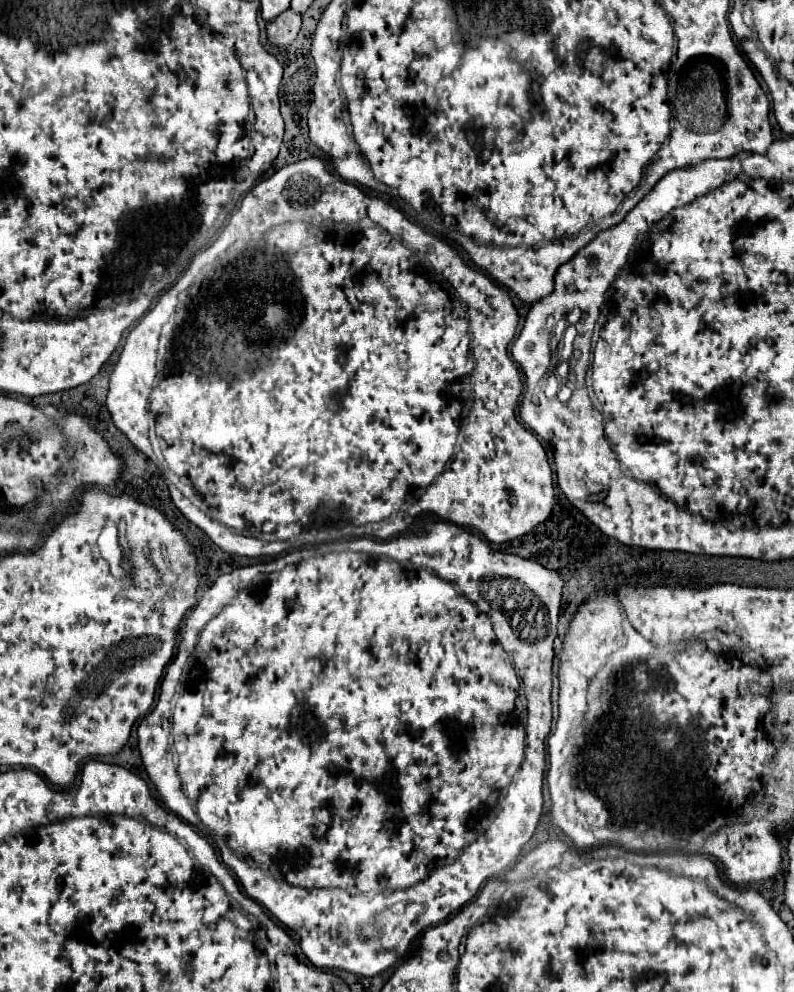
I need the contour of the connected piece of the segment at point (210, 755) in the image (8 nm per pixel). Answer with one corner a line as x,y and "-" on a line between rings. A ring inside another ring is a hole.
429,520
429,522
427,522
427,524
425,524
425,532
421,532
421,530
419,530
419,532
407,532
407,534
403,534
403,536
397,536
397,538
393,538
393,540
387,540
387,542
381,542
381,540
371,540
371,538
355,538
355,540
345,540
345,542
335,542
335,544
329,544
329,550
331,550
331,552
341,552
341,550
355,550
355,552
341,552
341,554
329,554
329,552
319,552
319,550
297,550
297,552
291,552
291,554
285,554
285,556
279,556
279,558
273,558
273,560
269,560
269,562
261,562
261,564
253,564
253,566
245,566
245,568
237,568
237,570
233,570
233,572
231,572
231,574
223,574
223,576
219,576
219,578
217,578
217,582
215,582
215,584
213,584
213,586
211,586
211,588
209,588
209,590
207,590
207,594
205,594
205,596
203,596
203,598
201,598
201,600
199,600
199,604
197,604
197,606
195,606
195,608
193,608
193,612
191,612
191,614
189,614
189,618
187,618
187,622
185,622
185,626
183,626
183,630
181,630
181,642
179,642
179,648
177,648
177,654
175,654
175,658
173,658
173,662
171,662
171,664
169,664
169,668
167,668
167,674
165,674
165,680
163,680
163,684
161,684
161,686
163,686
163,688
161,688
161,694
159,694
159,702
157,702
157,706
155,706
155,708
153,708
153,710
151,710
151,712
149,712
149,714
147,714
147,716
145,716
145,718
143,718
143,720
141,720
141,724
139,724
139,728
137,728
137,734
139,734
139,752
141,752
141,758
143,758
143,764
145,764
145,770
147,770
147,774
149,774
149,778
151,778
151,782
153,782
153,784
155,784
155,788
157,788
157,792
159,792
159,796
161,796
161,800
163,800
163,804
165,804
165,806
167,806
167,808
169,808
169,810
171,810
171,812
175,812
175,814
177,814
177,816
181,816
181,818
183,818
183,820
187,820
187,822
189,822
189,824
193,824
193,826
199,826
199,824
201,824
201,822
203,822
203,824
205,824
205,826
207,826
207,828
209,828
209,830
211,830
211,832
213,832
213,834
217,834
217,836
221,836
221,838
225,838
225,840
227,840
227,844
229,844
229,846
227,846
227,844
225,844
225,842
221,842
221,860
223,860
223,862
225,862
225,864
227,864
227,866
229,866
229,868
233,868
233,872
235,872
235,876
237,876
237,878
239,878
239,882
241,882
241,884
243,884
243,888
245,888
245,892
247,892
247,896
251,896
251,898
253,898
253,900
257,900
257,902
259,902
259,904
261,904
261,906
265,906
265,908
267,908
267,910
269,910
269,912
271,912
271,914
273,914
273,916
275,916
275,918
277,918
277,920
279,920
279,922
281,922
281,924
283,924
283,926
285,926
285,928
289,928
289,930
293,930
293,932
297,932
297,936
299,936
299,938
301,938
301,942
299,942
299,944
301,944
301,950
303,950
303,952
305,952
305,956
307,956
307,958
309,958
309,960
311,960
311,964
313,964
313,966
315,966
315,968
321,968
321,970
347,970
347,972
353,972
353,974
359,974
359,976
377,976
377,974
381,974
381,972
383,972
383,970
387,970
387,968
389,968
389,966
393,966
393,964
395,964
395,962
399,962
399,960
403,960
403,958
405,958
405,956
407,956
407,955
408,955
408,954
409,954
409,953
410,953
410,952
411,952
411,943
412,943
412,942
414,942
414,941
415,941
415,939
416,939
416,938
417,938
417,936
419,936
419,934
421,934
421,932
423,932
423,930
425,930
425,928
429,928
429,926
435,926
435,924
441,924
441,922
445,922
445,920
447,920
447,918
449,918
449,916
451,916
451,914
453,914
453,912
457,912
457,910
459,910
459,908
461,908
461,906
465,906
465,904
467,904
467,902
469,902
469,900
473,900
473,898
475,898
475,894
477,894
477,892
479,892
479,888
481,888
481,886
483,886
483,882
487,882
487,878
493,878
493,876
495,876
495,874
503,874
503,872
505,872
505,870
509,870
509,868
511,868
511,866
513,866
513,864
515,864
515,862
517,862
517,858
519,858
519,854
521,854
521,848
523,848
523,844
525,844
525,842
527,842
527,840
529,840
529,838
531,838
531,836
533,836
533,832
535,832
535,828
537,828
537,822
539,822
539,818
541,818
541,812
543,812
543,772
545,772
545,738
547,738
547,736
549,736
549,732
551,732
551,676
553,676
553,674
551,674
551,666
553,666
553,658
554,658
554,656
555,656
555,653
554,653
554,651
553,651
553,650
554,650
554,640
555,640
555,638
557,638
557,620
559,620
559,610
561,610
561,590
563,590
563,584
565,584
565,580
563,580
563,576
561,576
561,574
559,574
559,572
557,572
557,570
549,570
549,568
545,568
545,566
541,566
541,564
539,564
539,562
533,562
533,560
527,560
527,558
521,558
521,556
515,556
515,554
505,554
505,552
499,552
499,550
493,550
493,548
491,548
491,546
489,546
489,544
487,544
487,542
485,542
485,540
483,540
483,538
481,538
481,536
477,536
477,534
473,534
473,532
467,532
467,530
465,530
465,528
461,528
461,526
457,526
457,524
449,524
449,522
439,522
439,520
-
359,552
367,552
367,554
383,554
383,556
387,556
387,558
391,558
391,560
385,560
385,558
383,558
383,556
365,556
365,554
359,554
-
193,648
195,648
195,660
197,660
197,662
199,662
199,664
201,664
201,668
193,668
193,670
191,670
191,680
187,680
187,686
185,686
185,692
183,692
183,694
181,694
181,696
179,696
179,700
177,700
177,706
175,706
175,710
173,710
173,696
175,696
175,686
177,686
177,682
179,682
179,676
181,676
181,670
183,670
183,666
185,666
185,662
187,662
187,658
189,658
189,654
191,654
191,650
193,650
-
171,710
173,710
173,736
175,736
175,750
177,750
177,754
179,754
179,774
177,774
177,766
175,766
175,760
173,760
173,752
171,752
171,746
169,746
169,732
171,732
-
457,724
459,724
459,726
461,726
461,724
467,724
467,726
469,726
469,730
471,730
471,734
469,734
469,736
471,736
471,740
469,740
469,742
467,742
467,740
465,740
465,738
463,738
463,736
461,736
461,734
457,734
457,732
455,732
455,730
453,730
453,728
457,728
-
391,772
393,772
393,776
395,776
395,780
397,780
397,786
391,786
391,788
389,788
389,792
387,792
387,790
381,790
381,786
379,786
379,782
381,782
381,780
387,780
387,778
389,778
389,776
391,776
-
389,822
397,822
397,832
399,832
399,834
389,834
389,830
387,830
387,826
389,826
-
429,844
437,844
437,854
429,854

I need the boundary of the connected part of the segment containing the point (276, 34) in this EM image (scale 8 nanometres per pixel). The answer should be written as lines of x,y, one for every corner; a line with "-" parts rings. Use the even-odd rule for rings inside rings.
285,10
281,16
277,16
273,22
267,24
267,40
277,48
287,48
289,44
293,44
299,30
301,30
301,16
291,10

